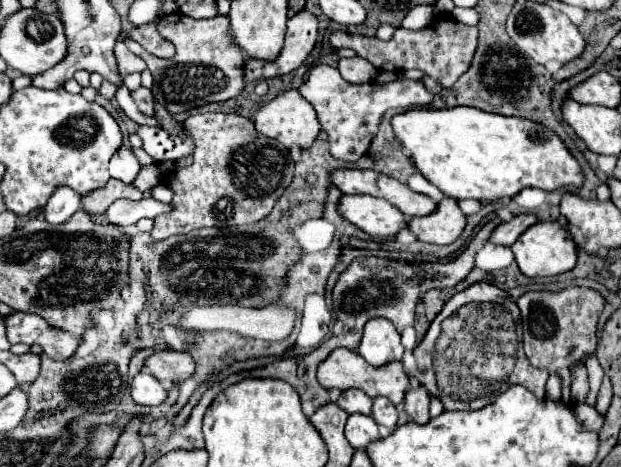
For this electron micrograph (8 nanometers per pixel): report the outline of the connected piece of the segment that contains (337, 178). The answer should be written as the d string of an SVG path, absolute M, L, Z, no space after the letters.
M337 168L331 174L331 182L343 194L369 194L375 198L385 198L405 216L425 216L437 208L437 202L429 196L413 192L397 178L375 170Z

